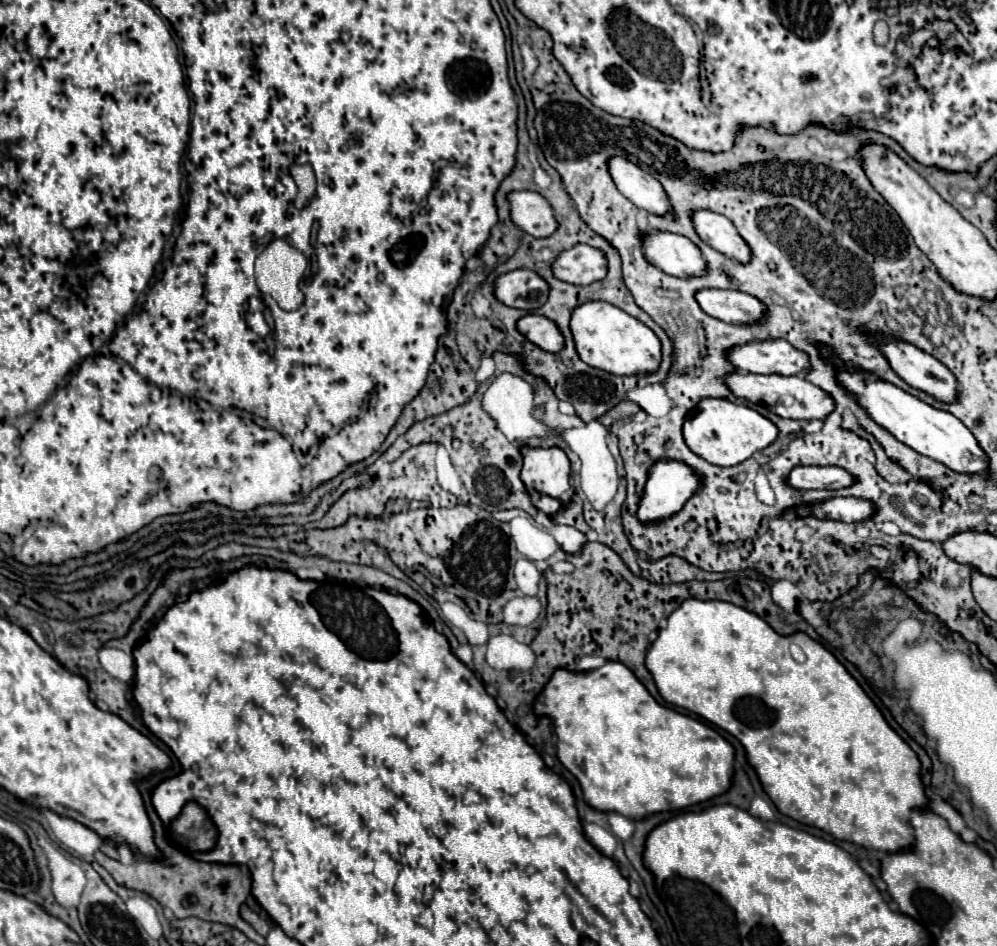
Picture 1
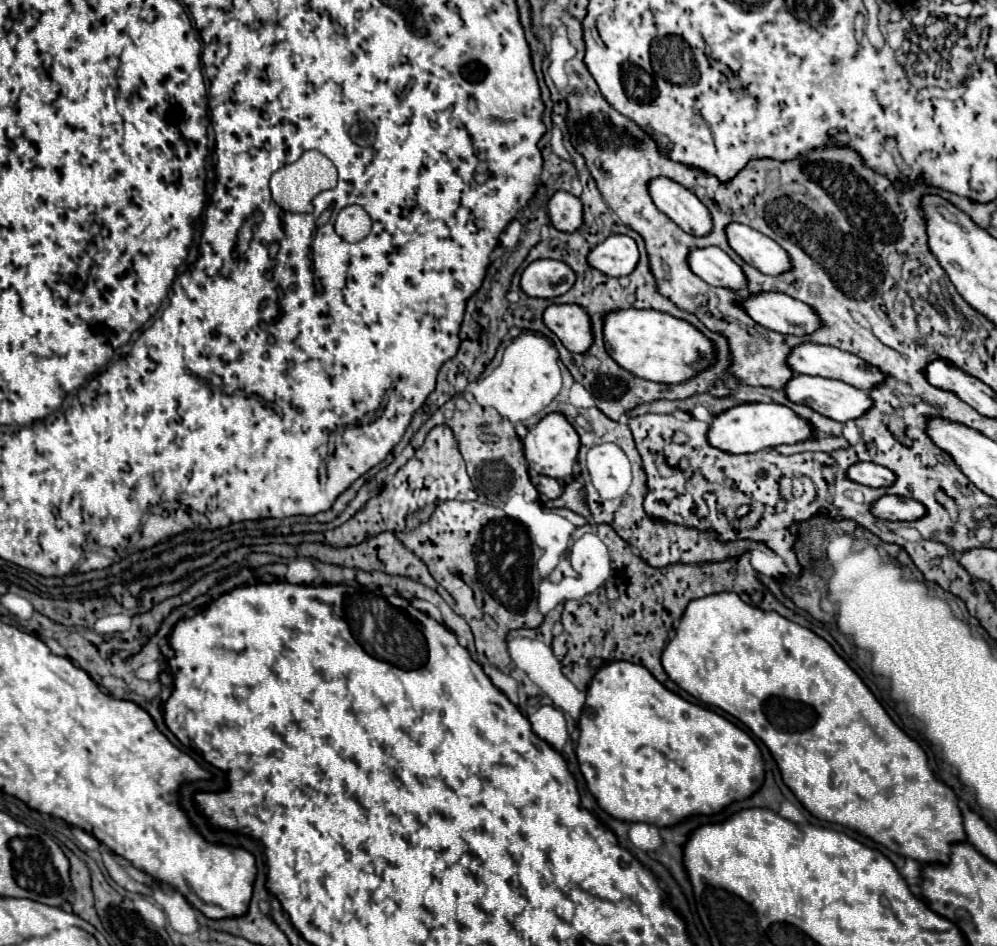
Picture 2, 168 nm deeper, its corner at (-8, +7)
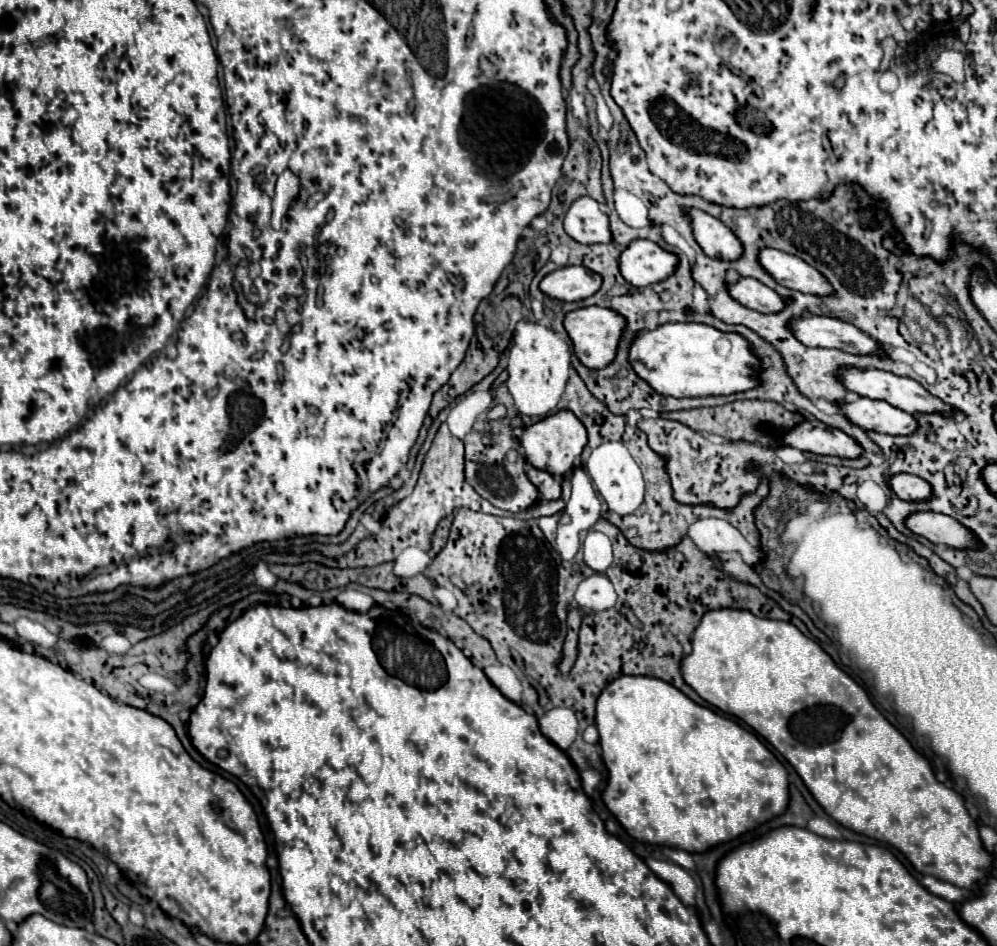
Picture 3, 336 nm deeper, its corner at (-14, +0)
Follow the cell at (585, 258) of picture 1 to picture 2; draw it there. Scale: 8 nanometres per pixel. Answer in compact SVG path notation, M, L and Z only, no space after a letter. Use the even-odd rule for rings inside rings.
M620 233L610 235L604 243L596 245L588 255L588 263L610 277L630 275L636 269L638 259L640 251L636 241Z

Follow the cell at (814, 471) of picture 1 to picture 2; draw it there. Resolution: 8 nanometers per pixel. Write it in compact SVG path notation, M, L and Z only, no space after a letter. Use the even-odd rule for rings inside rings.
M856 463L848 469L848 477L868 487L890 487L896 481L896 475L892 471L876 463Z

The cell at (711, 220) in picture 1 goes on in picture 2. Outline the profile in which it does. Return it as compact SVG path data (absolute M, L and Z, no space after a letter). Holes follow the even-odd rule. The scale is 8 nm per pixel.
M730 223L726 227L726 235L730 241L730 247L752 267L766 275L780 275L784 271L792 269L792 261L788 259L788 253L770 237L762 235L760 231Z

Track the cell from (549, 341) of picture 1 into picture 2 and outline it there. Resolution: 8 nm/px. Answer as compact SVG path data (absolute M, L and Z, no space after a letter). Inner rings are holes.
M550 305L544 323L572 353L584 353L592 345L592 323L580 305Z

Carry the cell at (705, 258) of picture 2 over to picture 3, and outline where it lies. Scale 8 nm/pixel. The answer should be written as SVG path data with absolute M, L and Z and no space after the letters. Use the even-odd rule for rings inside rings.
M738 278L736 282L726 282L728 294L744 304L746 308L758 310L758 312L778 312L782 310L784 302L782 298L778 298L778 294L774 290L770 290L768 286L764 286L762 282L758 282L756 278Z

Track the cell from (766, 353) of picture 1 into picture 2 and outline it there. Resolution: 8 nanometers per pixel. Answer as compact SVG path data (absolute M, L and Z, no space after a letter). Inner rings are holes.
M802 343L802 345L794 347L794 351L790 353L788 365L792 367L794 373L818 375L818 377L826 377L826 379L838 379L838 381L844 381L844 383L854 385L854 387L858 387L858 389L864 389L864 391L872 391L872 387L878 387L878 385L884 383L884 379L886 379L886 375L884 375L878 367L872 367L872 365L868 365L864 359L860 359L860 357L848 353L848 351L830 347L830 345Z

